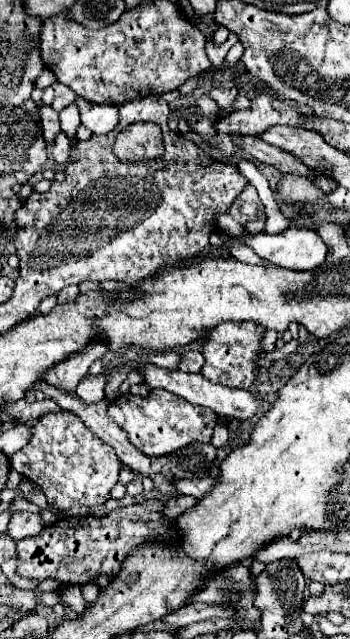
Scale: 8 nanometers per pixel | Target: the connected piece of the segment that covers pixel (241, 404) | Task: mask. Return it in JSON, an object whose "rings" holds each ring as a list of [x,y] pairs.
{"rings":[[[146,365],[144,369],[140,369],[140,373],[144,375],[146,383],[150,387],[160,387],[166,389],[182,399],[186,399],[192,405],[200,405],[200,407],[208,407],[212,409],[216,415],[224,415],[228,419],[252,419],[256,415],[256,411],[262,405],[262,399],[256,397],[250,391],[244,389],[230,389],[230,387],[222,387],[222,385],[214,385],[208,379],[204,379],[202,375],[194,375],[194,373],[182,373],[182,371],[170,371],[170,369],[162,369],[156,365]]]}

